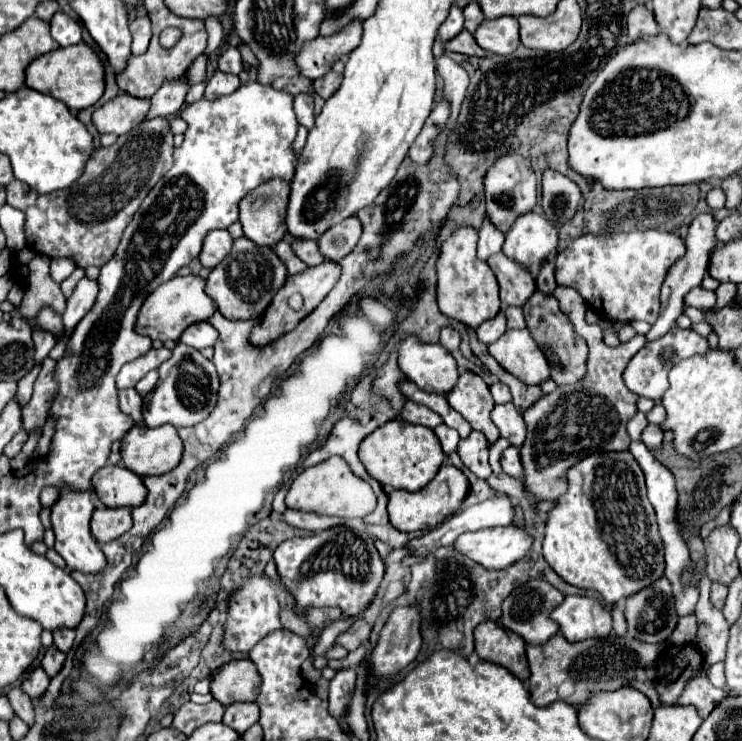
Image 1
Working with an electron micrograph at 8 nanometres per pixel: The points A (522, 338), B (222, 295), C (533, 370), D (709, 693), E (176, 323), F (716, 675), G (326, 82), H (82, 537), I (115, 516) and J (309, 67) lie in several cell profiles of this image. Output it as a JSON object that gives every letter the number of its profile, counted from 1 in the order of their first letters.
{"A":1,"B":2,"C":1,"D":3,"E":4,"F":5,"G":6,"H":7,"I":8,"J":9}

